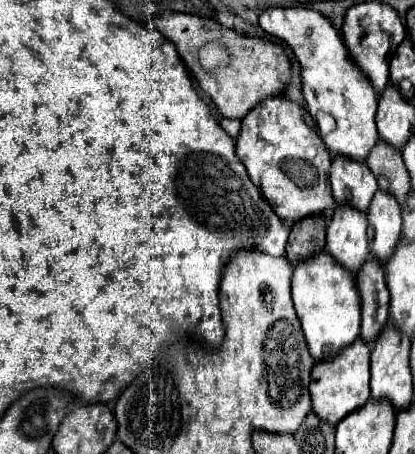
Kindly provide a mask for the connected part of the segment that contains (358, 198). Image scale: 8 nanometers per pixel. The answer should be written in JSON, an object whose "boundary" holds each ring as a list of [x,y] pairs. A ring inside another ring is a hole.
{"boundary":[[[333,158],[331,164],[331,188],[337,206],[351,204],[359,212],[367,212],[373,194],[379,190],[375,176],[365,162],[349,158]]]}

